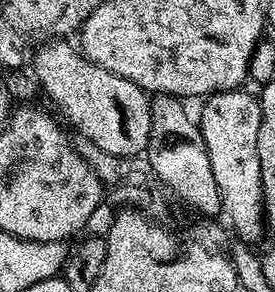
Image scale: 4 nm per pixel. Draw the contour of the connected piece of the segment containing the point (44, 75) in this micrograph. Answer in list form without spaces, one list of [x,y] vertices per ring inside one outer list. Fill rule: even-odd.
[[[54,37],[43,43],[46,44],[35,55],[33,52],[32,74],[38,81],[41,94],[47,95],[58,106],[57,114],[71,128],[74,126],[85,142],[96,145],[104,153],[141,156],[150,136],[150,99],[147,92],[98,63],[88,61],[77,46],[65,38]]]

